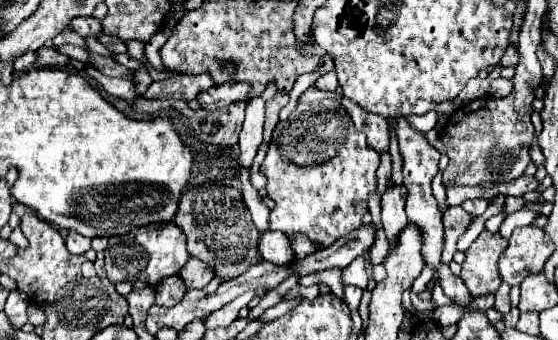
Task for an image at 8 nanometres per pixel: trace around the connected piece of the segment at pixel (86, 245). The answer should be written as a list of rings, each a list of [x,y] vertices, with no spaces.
[[[69,232],[69,236],[65,238],[65,244],[67,244],[71,254],[85,254],[91,248],[91,238],[85,238],[81,234]]]

